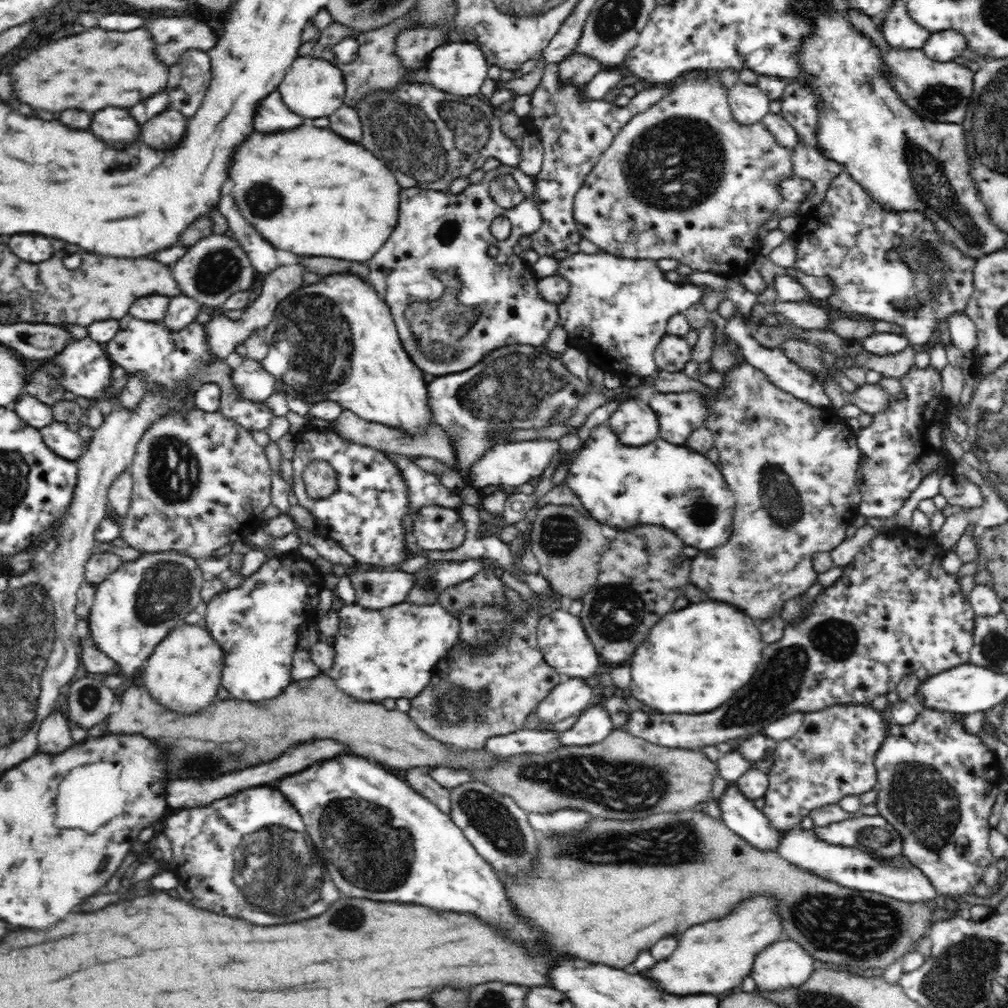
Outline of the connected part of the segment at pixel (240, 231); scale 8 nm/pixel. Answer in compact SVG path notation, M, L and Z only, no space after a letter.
M221 195L218 202L228 226L248 257L257 275L268 274L278 266L276 247L267 240L240 214L234 199L230 195Z

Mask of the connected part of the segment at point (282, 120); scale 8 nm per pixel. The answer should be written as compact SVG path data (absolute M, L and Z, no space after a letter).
M276 90L269 92L257 104L253 112L253 128L260 132L274 132L284 128L294 128L305 120L294 114L282 100L281 94Z

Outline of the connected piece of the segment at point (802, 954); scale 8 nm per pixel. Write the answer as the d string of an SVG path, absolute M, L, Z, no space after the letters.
M794 940L770 944L754 961L752 976L764 990L800 986L814 970L814 958Z

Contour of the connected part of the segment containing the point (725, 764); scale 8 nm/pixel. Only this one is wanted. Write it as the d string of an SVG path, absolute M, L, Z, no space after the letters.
M738 750L728 751L720 758L716 760L718 764L718 770L720 770L720 776L729 781L736 781L744 772L750 770L760 770L762 772L767 772L774 766L774 761L772 757L765 759L748 761L744 758L744 755Z

